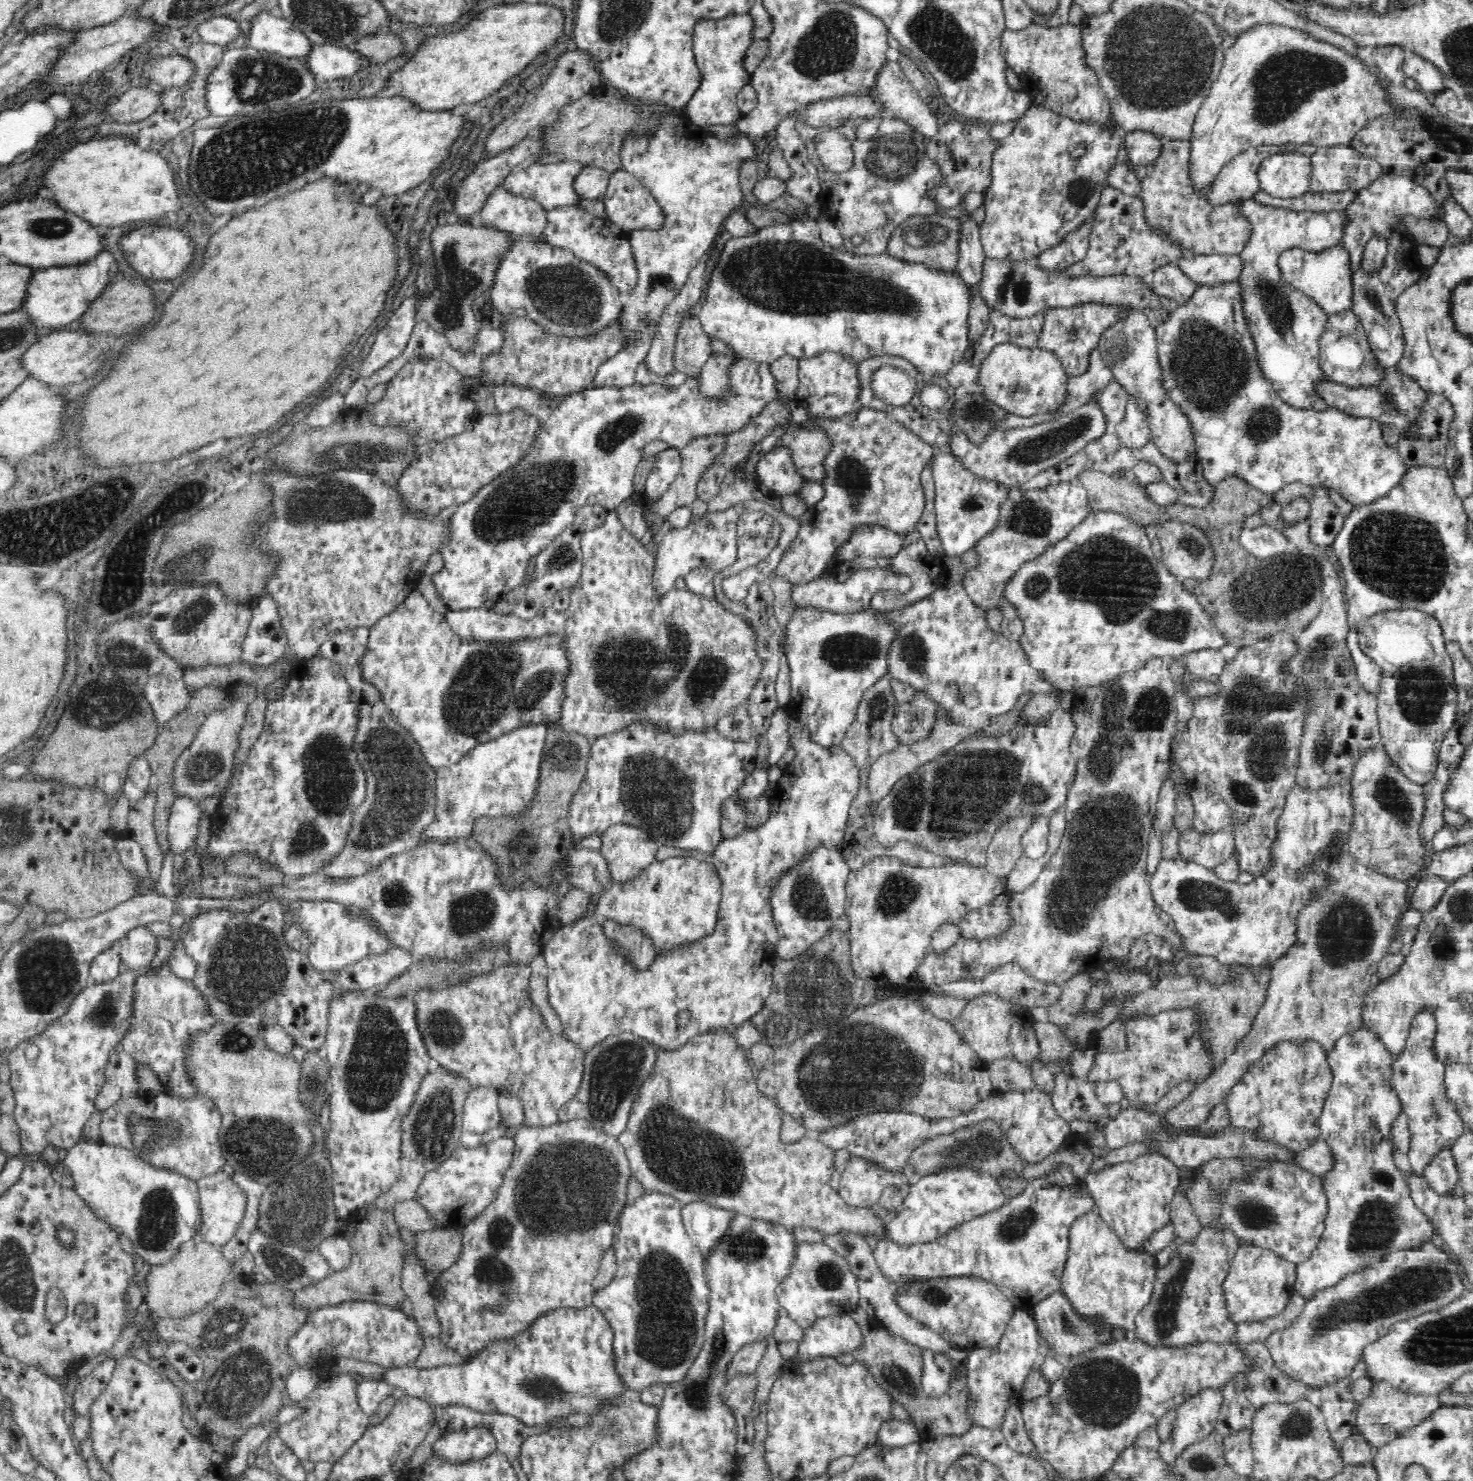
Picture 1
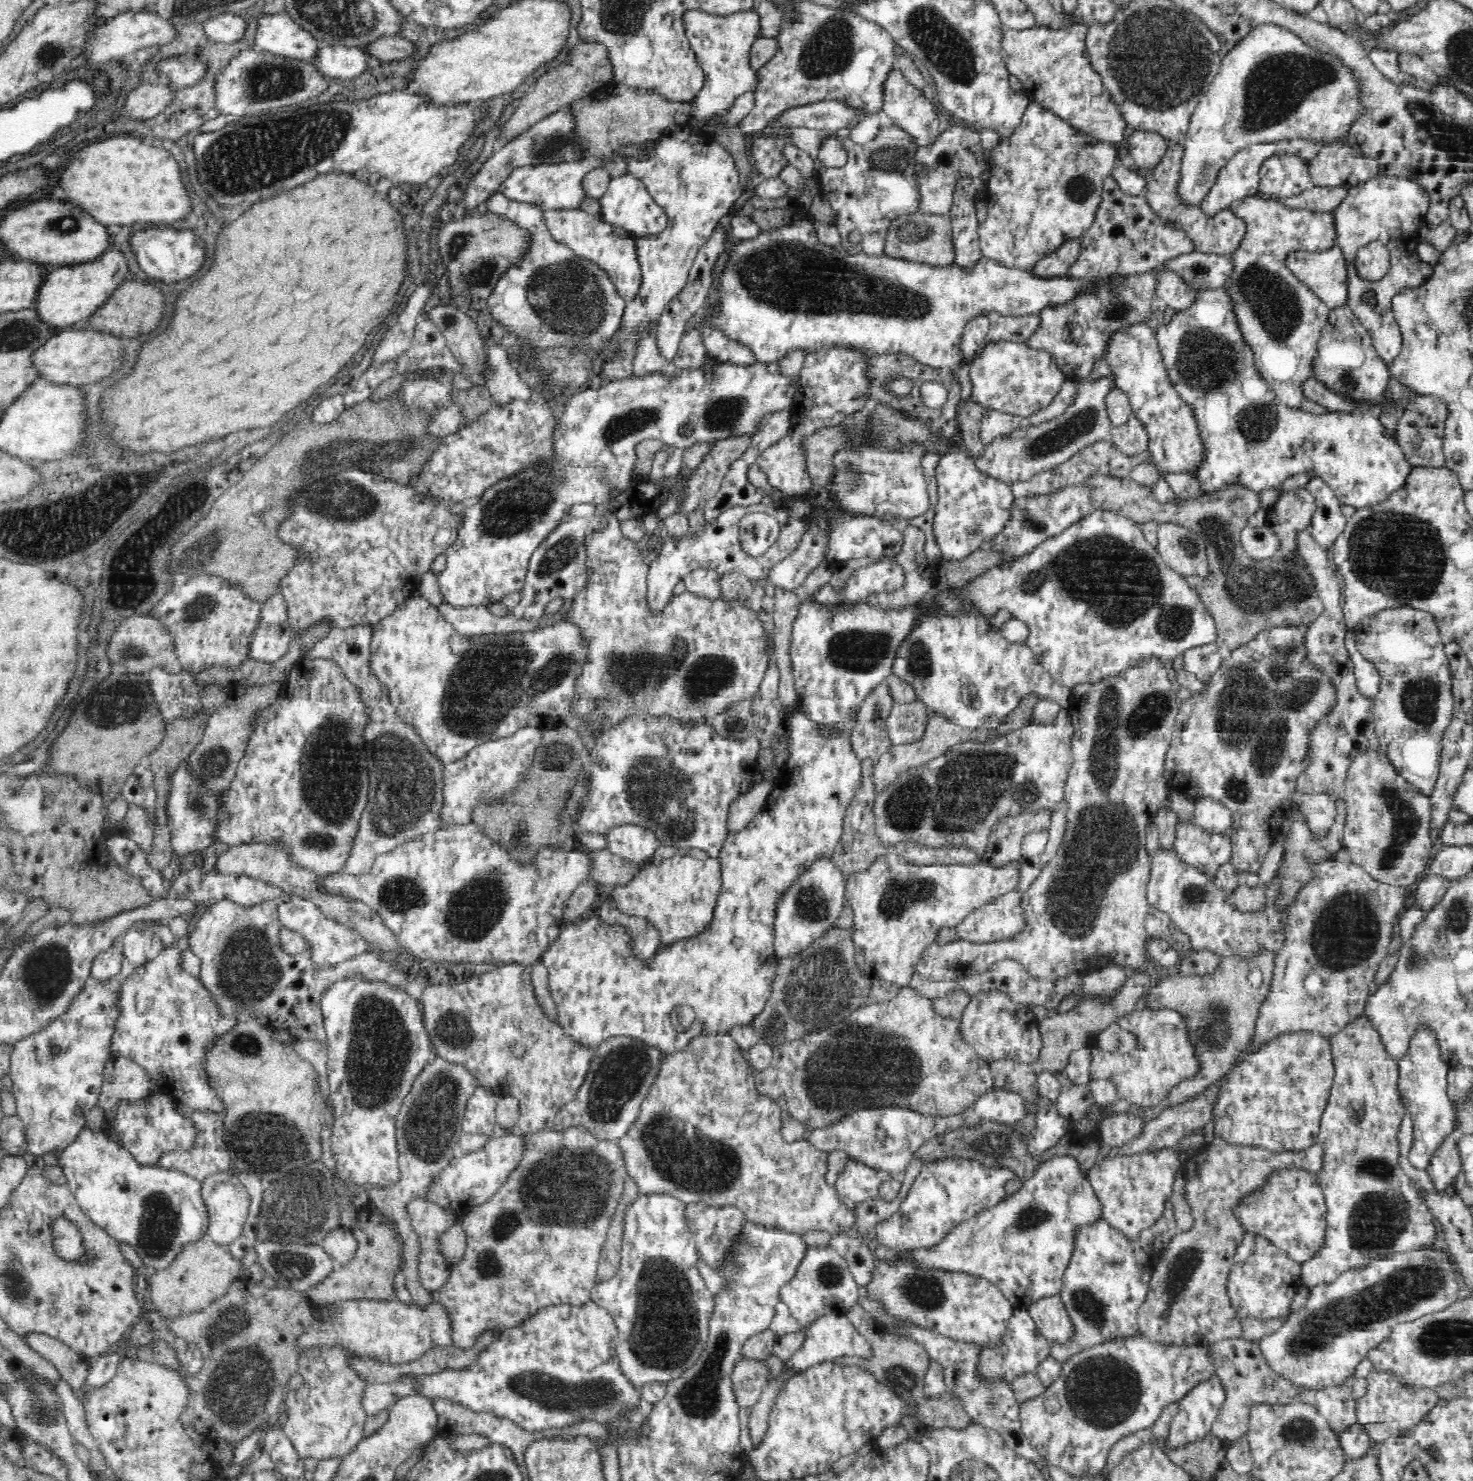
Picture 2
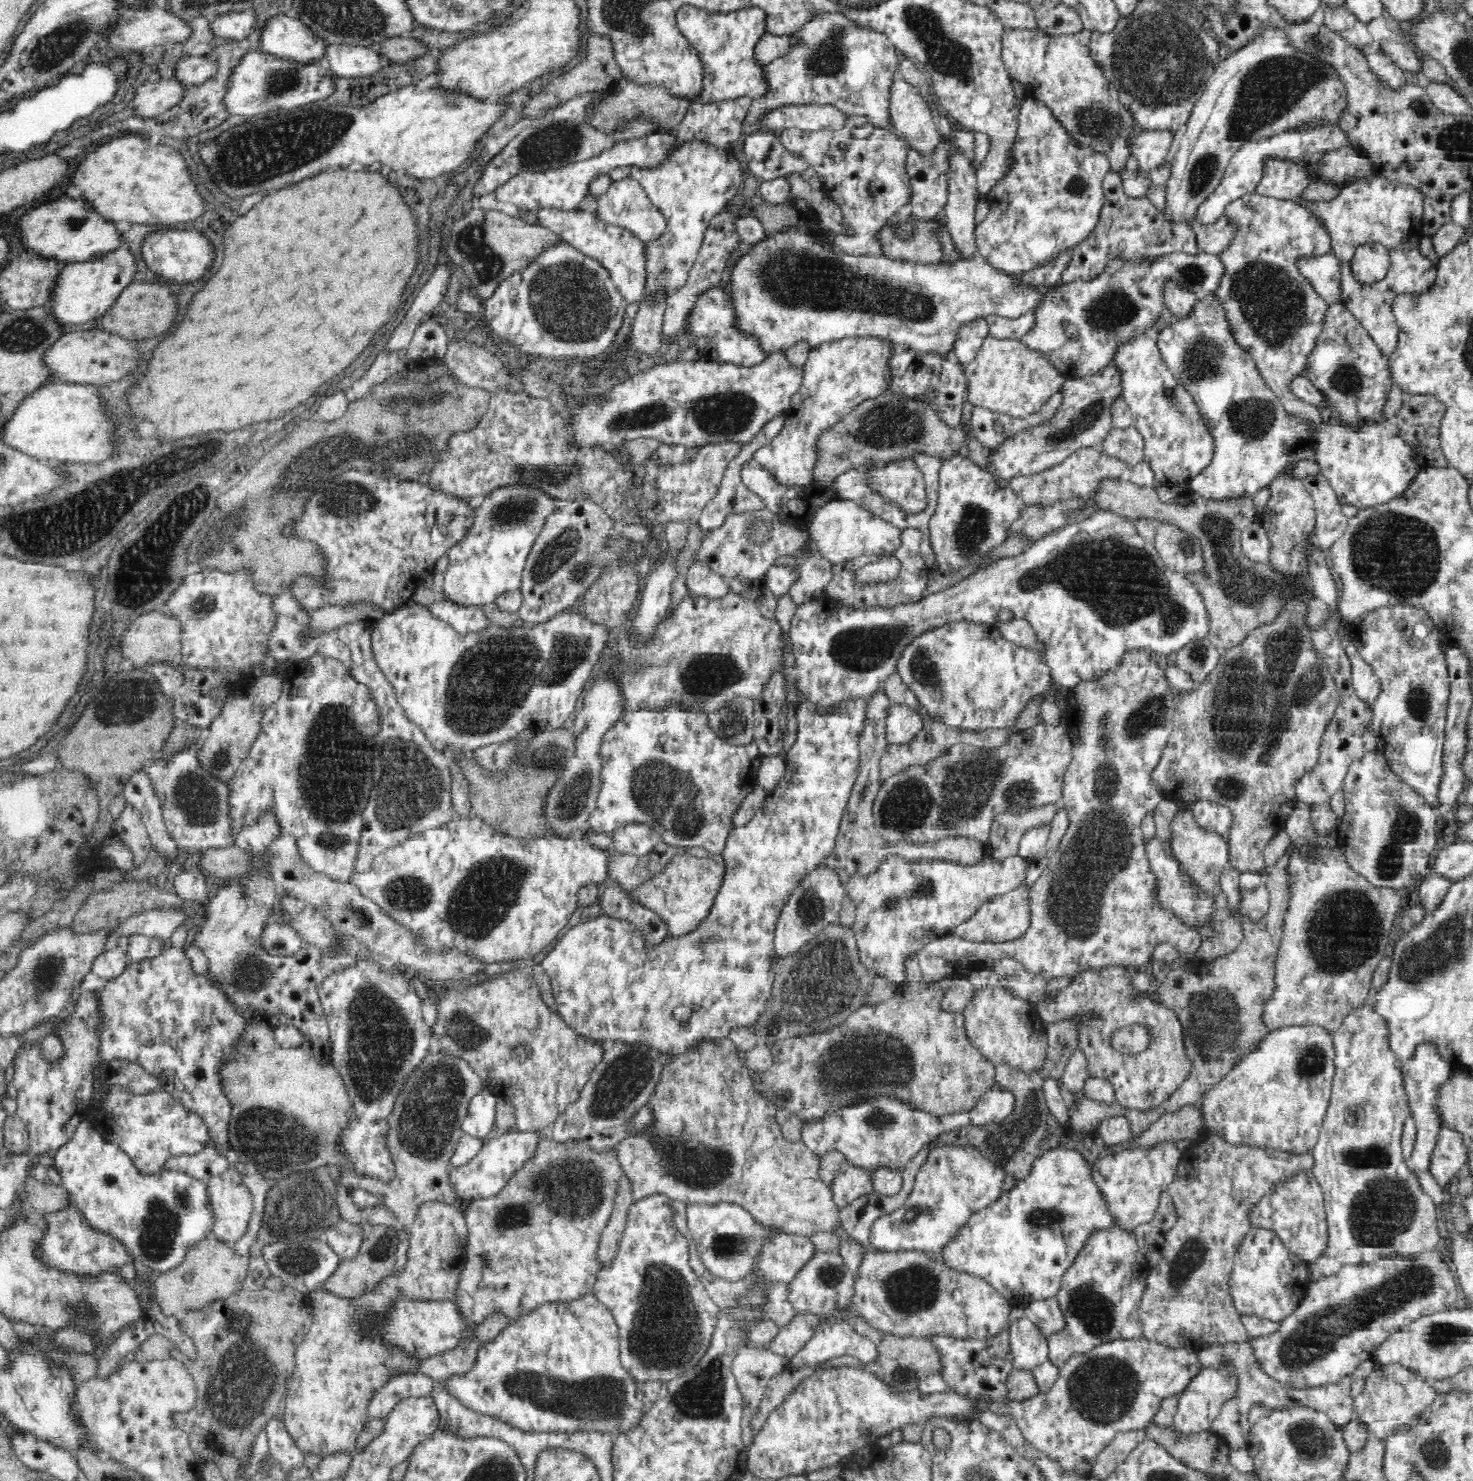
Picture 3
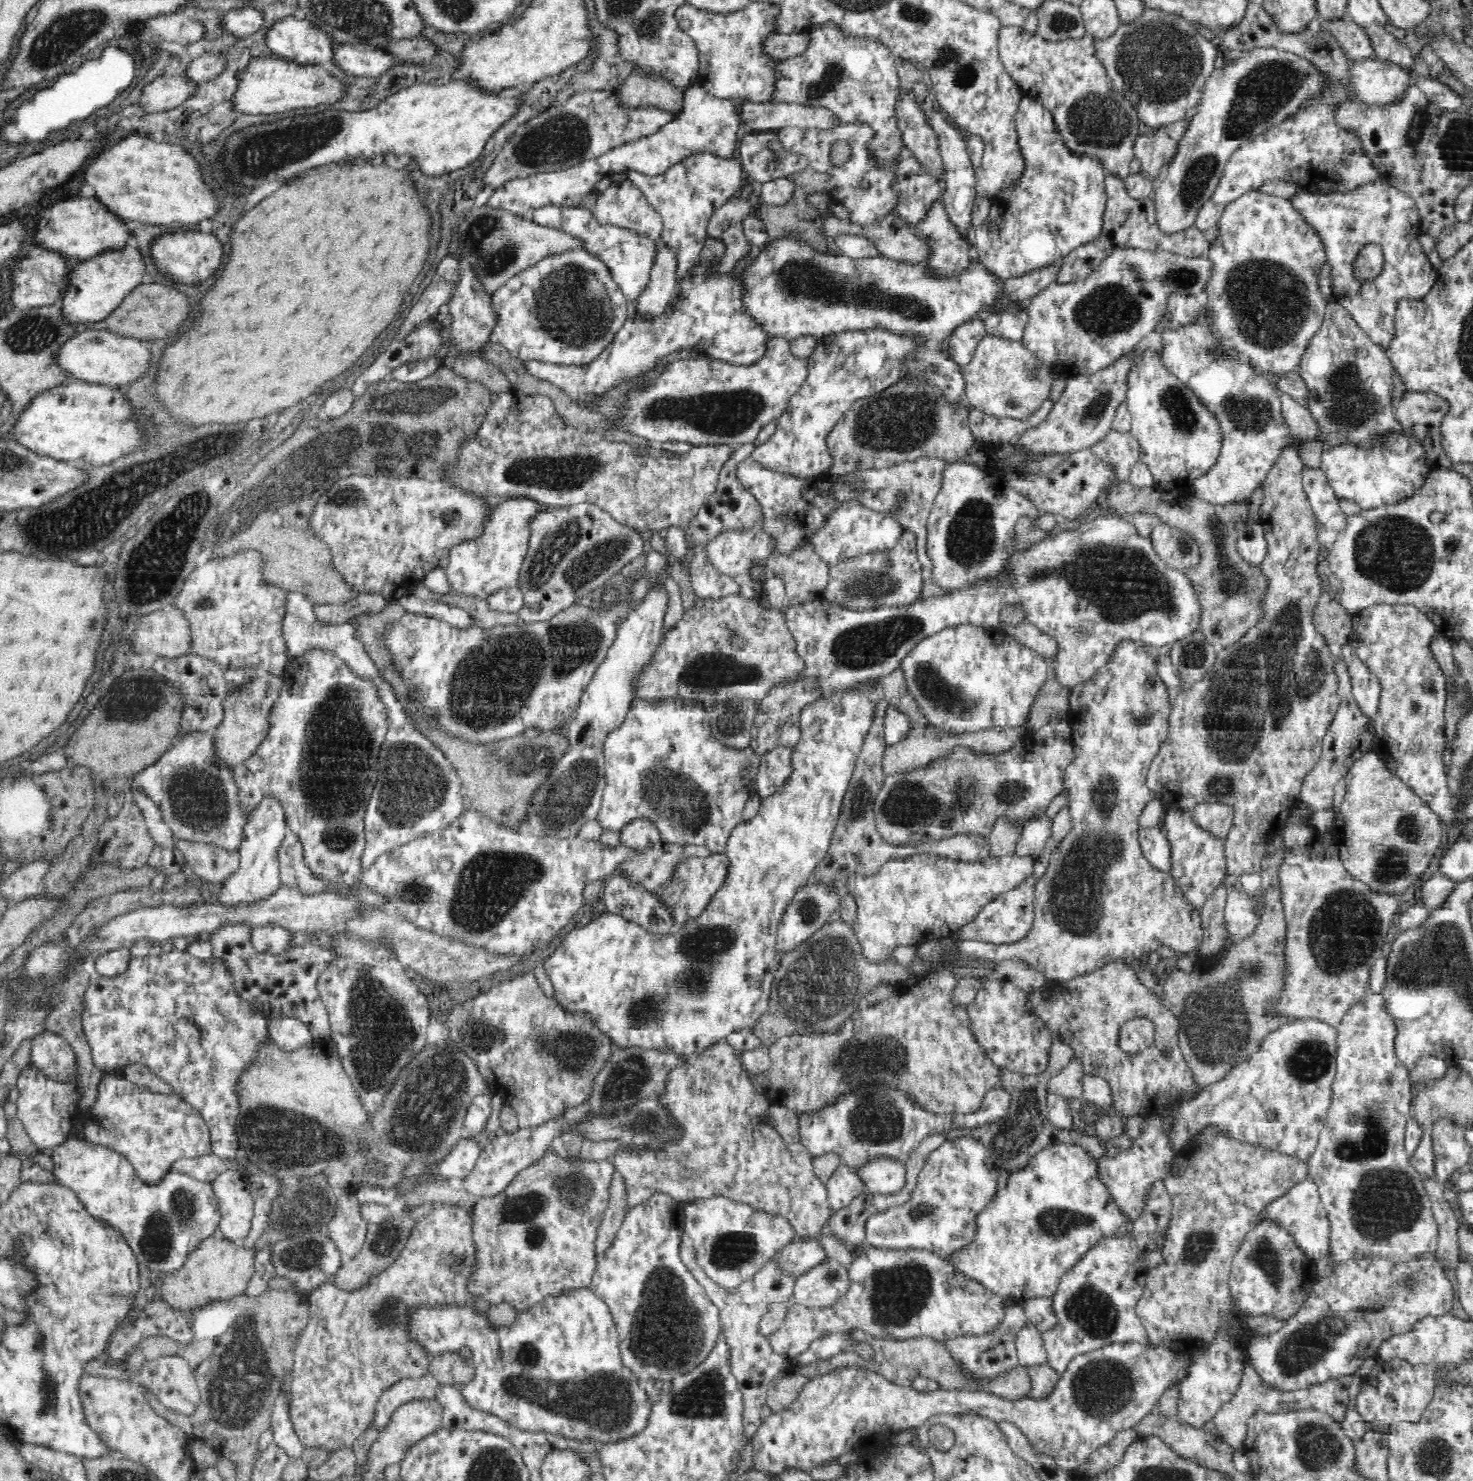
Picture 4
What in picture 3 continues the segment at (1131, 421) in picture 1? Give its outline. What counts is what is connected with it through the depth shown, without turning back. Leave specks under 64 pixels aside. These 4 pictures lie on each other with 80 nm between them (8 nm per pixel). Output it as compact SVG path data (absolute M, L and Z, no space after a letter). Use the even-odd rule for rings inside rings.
M1133 424L1123 429L1112 428L1101 443L1100 449L1106 450L1115 458L1126 461L1130 464L1130 468L1144 461L1145 458L1144 439L1138 427Z

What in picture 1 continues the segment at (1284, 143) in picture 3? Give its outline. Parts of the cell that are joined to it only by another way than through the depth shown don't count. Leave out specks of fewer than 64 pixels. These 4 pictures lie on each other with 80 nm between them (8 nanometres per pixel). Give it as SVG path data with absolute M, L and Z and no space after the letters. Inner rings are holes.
M1286 143L1283 145L1262 145L1249 148L1230 160L1214 180L1211 201L1214 204L1226 204L1227 201L1253 199L1259 192L1258 168L1260 163L1273 154L1300 153L1311 157L1315 146L1309 144Z

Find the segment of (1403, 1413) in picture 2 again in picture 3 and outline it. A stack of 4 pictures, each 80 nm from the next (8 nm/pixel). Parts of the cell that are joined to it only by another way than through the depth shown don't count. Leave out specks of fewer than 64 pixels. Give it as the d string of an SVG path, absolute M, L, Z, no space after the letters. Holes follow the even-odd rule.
M1376 1364L1375 1369L1365 1378L1364 1390L1353 1400L1353 1410L1358 1420L1367 1425L1370 1434L1387 1439L1400 1427L1414 1427L1418 1424L1437 1394L1434 1386L1399 1364Z

